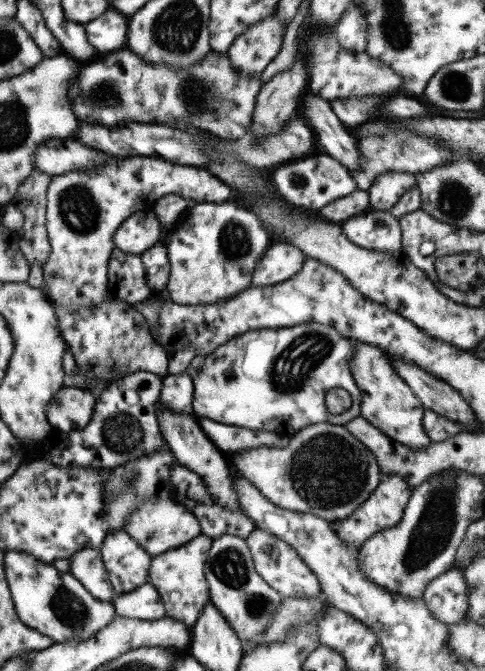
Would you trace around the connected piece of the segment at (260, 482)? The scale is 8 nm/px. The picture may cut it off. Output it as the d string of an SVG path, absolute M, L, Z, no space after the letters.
M319 422L290 433L289 446L284 449L261 447L230 454L228 457L234 468L276 506L297 513L315 514L331 523L351 516L356 508L368 500L381 479L380 465L378 465L376 455L352 436L344 425L335 425L331 422Z

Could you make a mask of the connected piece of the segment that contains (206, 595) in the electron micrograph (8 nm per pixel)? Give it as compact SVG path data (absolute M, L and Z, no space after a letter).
M200 533L185 545L155 556L149 570L148 582L160 593L164 603L165 615L182 621L192 630L204 606L211 602L208 582L204 572L204 565L212 546L213 538Z

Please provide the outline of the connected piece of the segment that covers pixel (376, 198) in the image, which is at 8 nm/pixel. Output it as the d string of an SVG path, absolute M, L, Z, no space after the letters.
M386 171L369 188L369 210L389 211L398 199L416 185L415 173Z

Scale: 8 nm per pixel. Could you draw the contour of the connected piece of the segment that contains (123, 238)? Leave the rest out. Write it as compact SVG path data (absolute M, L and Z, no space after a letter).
M138 211L130 215L115 232L115 248L125 253L141 255L160 241L164 225L154 211Z

